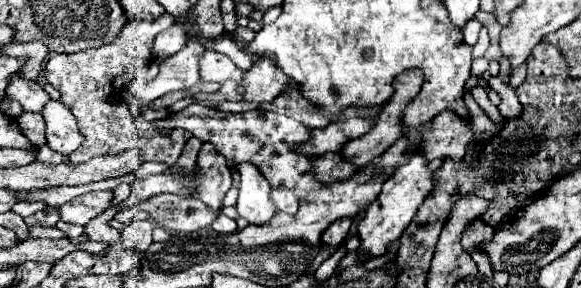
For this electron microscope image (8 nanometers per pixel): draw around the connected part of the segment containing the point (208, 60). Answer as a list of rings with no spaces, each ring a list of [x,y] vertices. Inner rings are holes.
[[[205,50],[199,60],[199,74],[205,82],[225,82],[225,80],[241,80],[243,72],[227,58],[225,54]]]

